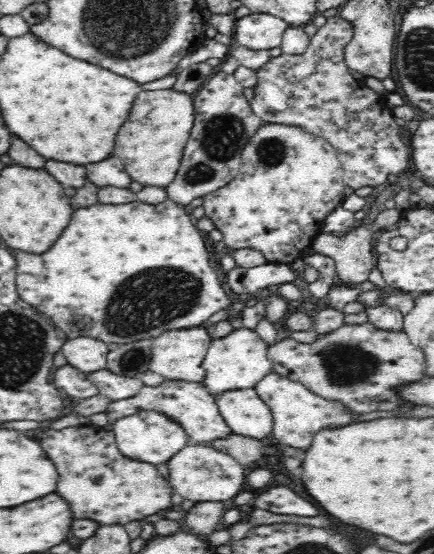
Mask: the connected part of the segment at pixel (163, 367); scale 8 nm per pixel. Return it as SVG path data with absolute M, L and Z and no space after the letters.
M205 325L181 330L172 330L160 334L151 340L151 357L149 369L168 380L187 380L188 382L202 382L205 370L203 360L213 337L211 329Z

